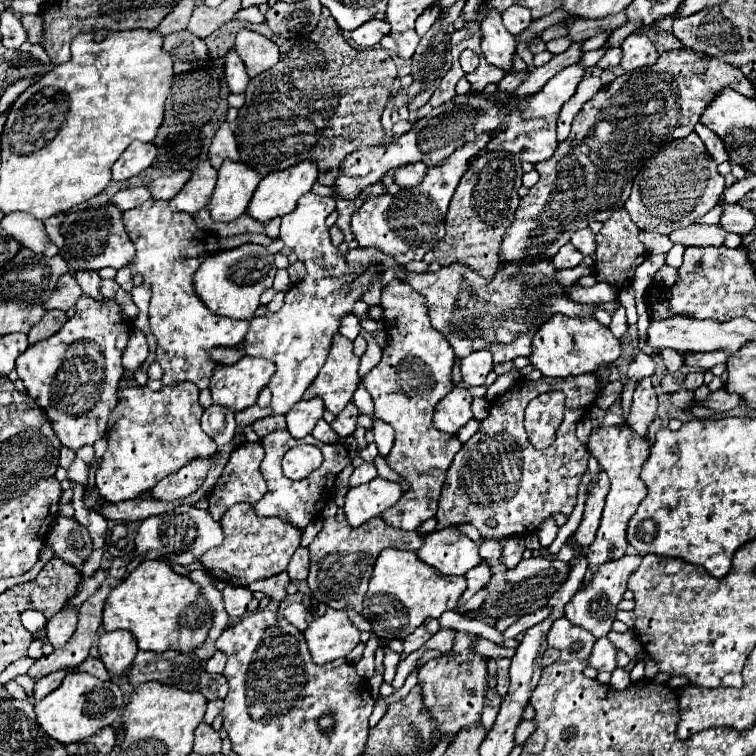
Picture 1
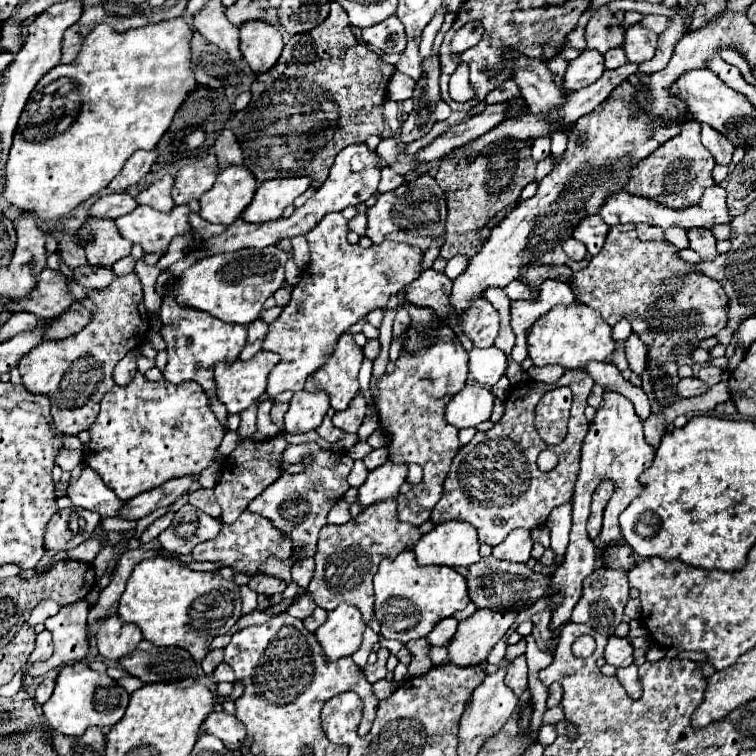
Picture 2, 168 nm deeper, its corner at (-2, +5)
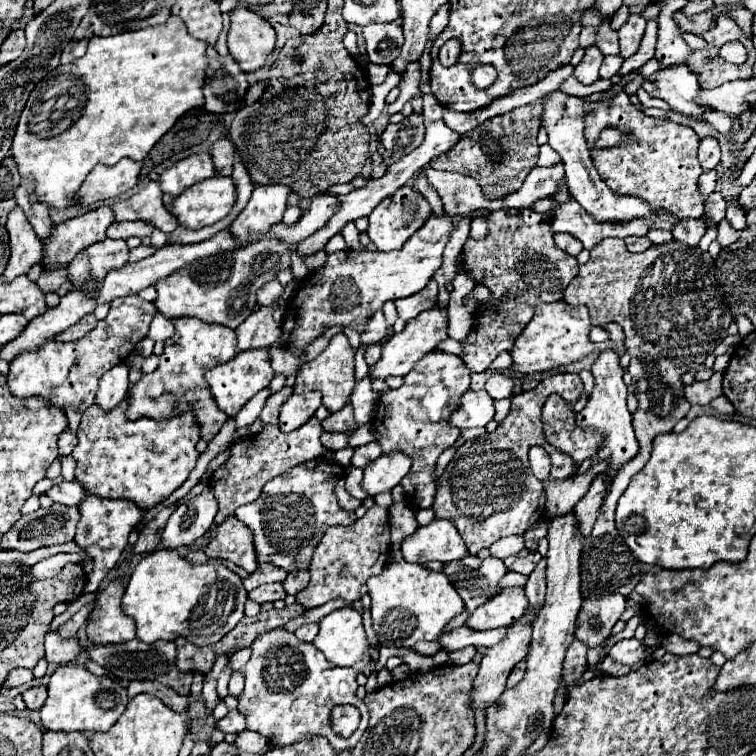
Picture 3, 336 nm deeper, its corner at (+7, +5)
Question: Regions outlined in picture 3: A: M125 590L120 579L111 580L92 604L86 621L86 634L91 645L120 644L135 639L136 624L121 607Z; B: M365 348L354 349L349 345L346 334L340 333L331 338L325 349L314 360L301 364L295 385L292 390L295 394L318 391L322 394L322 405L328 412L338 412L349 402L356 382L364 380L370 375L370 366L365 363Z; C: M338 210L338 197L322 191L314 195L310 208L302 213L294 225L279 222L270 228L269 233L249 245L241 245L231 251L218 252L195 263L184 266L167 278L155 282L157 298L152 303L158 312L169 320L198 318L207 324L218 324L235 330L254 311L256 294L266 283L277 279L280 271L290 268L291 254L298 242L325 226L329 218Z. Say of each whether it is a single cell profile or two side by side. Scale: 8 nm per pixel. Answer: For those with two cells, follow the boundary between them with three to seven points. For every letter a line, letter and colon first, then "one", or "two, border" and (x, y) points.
A: one
B: two, border (356, 349), (354, 356), (354, 379), (356, 381)
C: two, border (265, 236), (278, 236), (287, 244), (294, 246)

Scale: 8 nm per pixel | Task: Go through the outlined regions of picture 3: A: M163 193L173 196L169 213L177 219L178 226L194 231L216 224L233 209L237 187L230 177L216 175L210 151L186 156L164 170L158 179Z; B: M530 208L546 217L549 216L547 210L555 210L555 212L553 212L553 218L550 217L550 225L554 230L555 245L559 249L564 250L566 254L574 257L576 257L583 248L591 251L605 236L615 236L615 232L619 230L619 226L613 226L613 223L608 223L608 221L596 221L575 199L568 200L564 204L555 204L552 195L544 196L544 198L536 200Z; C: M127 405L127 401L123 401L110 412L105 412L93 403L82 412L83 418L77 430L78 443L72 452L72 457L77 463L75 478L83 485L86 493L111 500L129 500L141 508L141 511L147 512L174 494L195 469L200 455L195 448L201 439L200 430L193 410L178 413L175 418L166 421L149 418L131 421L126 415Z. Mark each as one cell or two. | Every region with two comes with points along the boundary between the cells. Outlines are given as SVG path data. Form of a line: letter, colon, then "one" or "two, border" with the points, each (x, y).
A: two, border (215, 175), (196, 181), (174, 197)
B: two, border (554, 233), (571, 233), (584, 247)
C: one

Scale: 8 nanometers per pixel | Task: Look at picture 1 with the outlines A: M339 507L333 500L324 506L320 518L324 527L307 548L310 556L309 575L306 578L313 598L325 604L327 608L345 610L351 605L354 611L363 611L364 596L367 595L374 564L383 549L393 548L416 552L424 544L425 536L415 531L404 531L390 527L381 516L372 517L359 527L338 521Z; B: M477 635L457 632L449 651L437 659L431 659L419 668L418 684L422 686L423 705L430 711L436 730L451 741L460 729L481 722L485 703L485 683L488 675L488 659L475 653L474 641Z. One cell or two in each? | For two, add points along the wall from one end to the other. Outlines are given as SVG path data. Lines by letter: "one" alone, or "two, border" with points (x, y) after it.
A: one
B: one

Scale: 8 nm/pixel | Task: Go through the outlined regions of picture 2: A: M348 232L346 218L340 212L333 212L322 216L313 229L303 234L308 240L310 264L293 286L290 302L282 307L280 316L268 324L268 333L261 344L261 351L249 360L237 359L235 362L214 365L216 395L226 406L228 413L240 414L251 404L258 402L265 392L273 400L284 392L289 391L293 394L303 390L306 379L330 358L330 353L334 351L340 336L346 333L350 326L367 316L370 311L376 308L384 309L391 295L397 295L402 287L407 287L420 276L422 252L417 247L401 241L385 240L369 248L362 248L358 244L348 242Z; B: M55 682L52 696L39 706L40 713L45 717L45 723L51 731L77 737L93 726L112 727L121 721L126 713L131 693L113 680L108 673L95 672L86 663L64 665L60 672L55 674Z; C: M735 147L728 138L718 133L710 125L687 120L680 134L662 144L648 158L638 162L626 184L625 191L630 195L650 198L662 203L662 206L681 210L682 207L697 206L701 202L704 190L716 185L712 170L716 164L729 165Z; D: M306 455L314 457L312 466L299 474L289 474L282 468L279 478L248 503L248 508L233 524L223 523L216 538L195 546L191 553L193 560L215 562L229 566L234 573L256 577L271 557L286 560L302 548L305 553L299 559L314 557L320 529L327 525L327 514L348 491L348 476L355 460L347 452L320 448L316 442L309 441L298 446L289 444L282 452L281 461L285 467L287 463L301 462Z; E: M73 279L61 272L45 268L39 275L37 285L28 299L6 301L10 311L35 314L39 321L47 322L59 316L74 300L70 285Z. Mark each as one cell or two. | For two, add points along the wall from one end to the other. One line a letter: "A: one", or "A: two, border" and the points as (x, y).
A: two, border (261, 350), (273, 351), (279, 357), (279, 360), (267, 375), (266, 391)
B: one
C: two, border (702, 124), (700, 126), (701, 143), (710, 152), (716, 163)
D: two, border (247, 510), (267, 517), (290, 539), (294, 551)
E: one

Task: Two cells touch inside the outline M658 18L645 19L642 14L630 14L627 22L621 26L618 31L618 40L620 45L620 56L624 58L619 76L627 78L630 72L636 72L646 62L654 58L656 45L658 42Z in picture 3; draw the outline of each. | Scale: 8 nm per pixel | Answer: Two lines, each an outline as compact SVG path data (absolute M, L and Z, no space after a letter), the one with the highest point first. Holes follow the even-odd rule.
M630 14L618 31L621 58L627 59L639 48L646 32L647 19L642 14Z
M658 18L647 19L646 32L643 35L642 42L633 56L624 59L622 68L620 68L619 76L627 78L630 72L636 72L646 62L654 58L656 45L658 42Z

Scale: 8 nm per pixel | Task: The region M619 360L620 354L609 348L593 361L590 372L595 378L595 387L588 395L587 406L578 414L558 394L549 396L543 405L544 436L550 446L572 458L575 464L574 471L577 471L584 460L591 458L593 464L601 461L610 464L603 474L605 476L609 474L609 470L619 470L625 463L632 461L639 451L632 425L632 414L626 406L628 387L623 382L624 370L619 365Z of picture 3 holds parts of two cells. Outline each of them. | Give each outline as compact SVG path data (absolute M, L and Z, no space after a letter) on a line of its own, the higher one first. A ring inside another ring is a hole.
M614 349L605 350L593 361L590 368L595 378L595 387L589 393L587 406L576 414L576 424L582 429L593 429L596 433L602 433L602 446L592 457L592 463L607 461L610 466L603 474L609 474L609 470L619 470L625 463L632 461L639 451L636 434L632 425L632 414L626 406L627 386L623 382L624 370L619 365L620 354Z
M552 394L545 401L542 409L544 436L550 446L554 446L571 457L574 471L584 460L594 457L602 446L603 435L593 429L582 429L576 424L574 408L563 397Z

